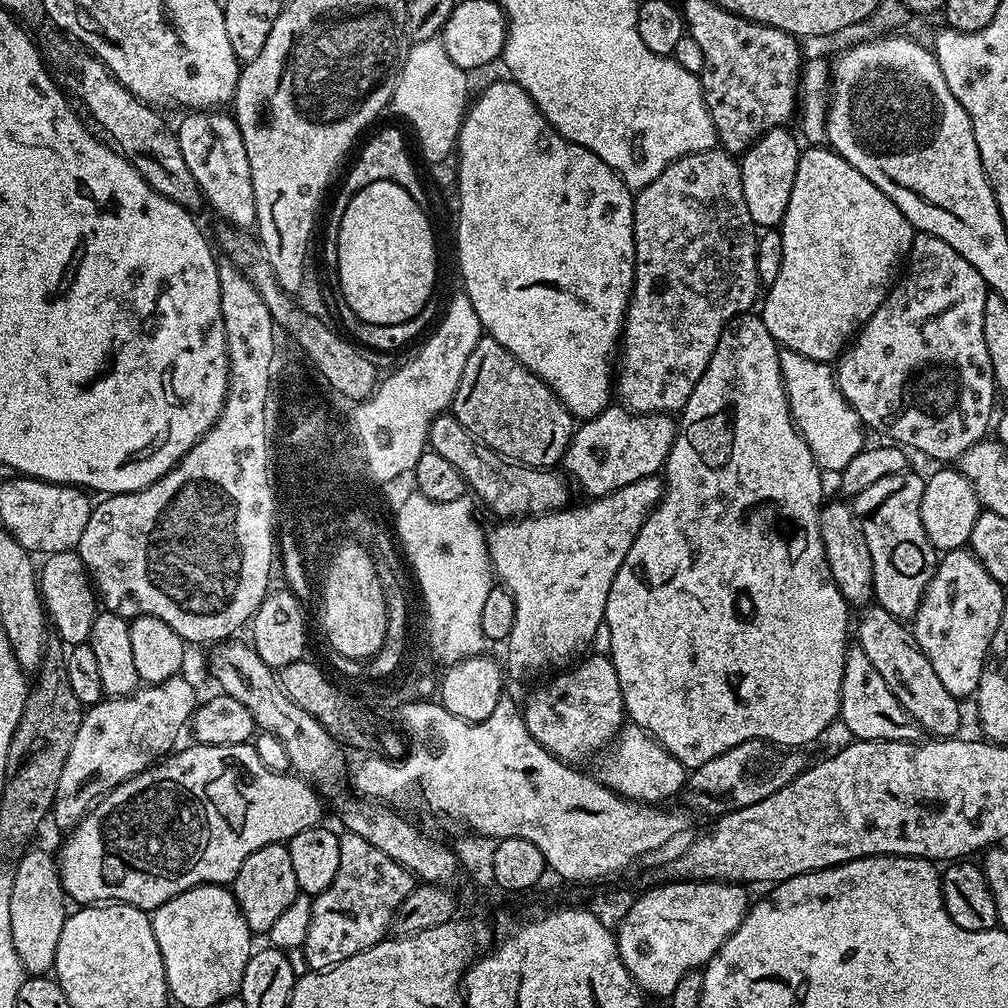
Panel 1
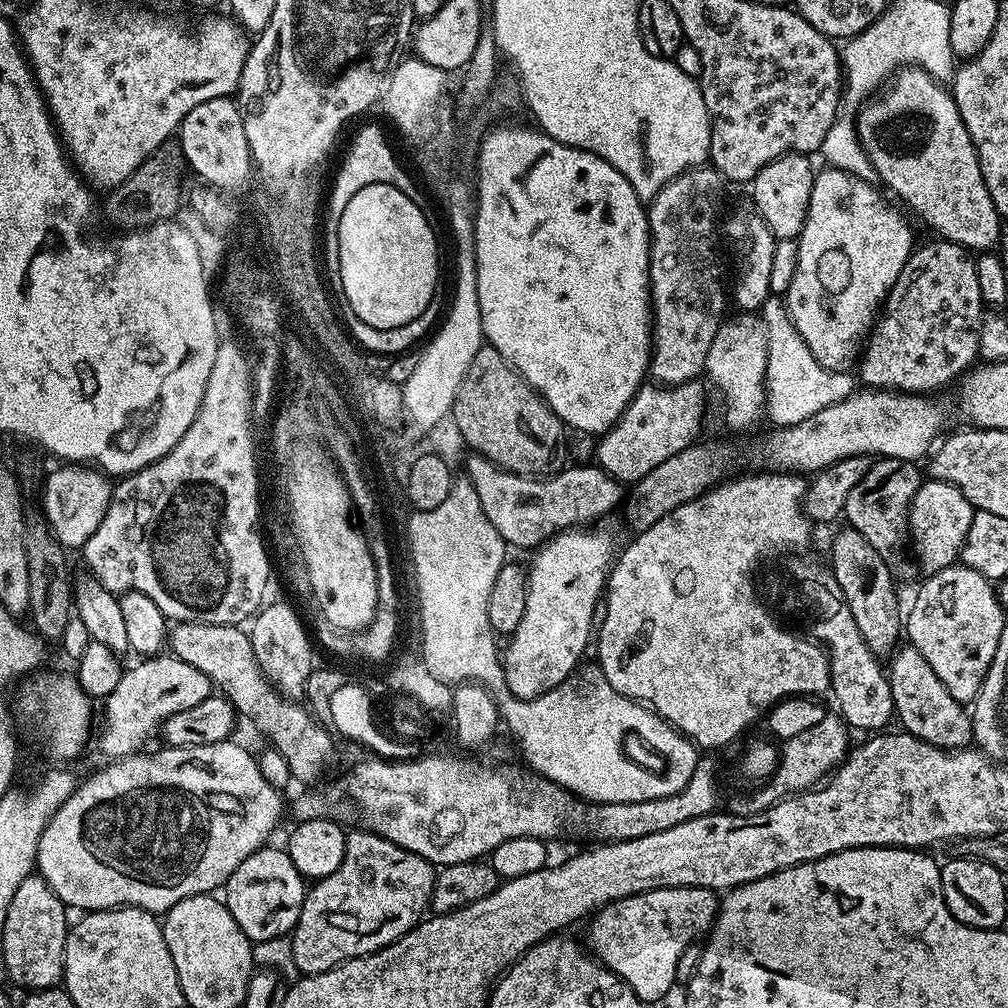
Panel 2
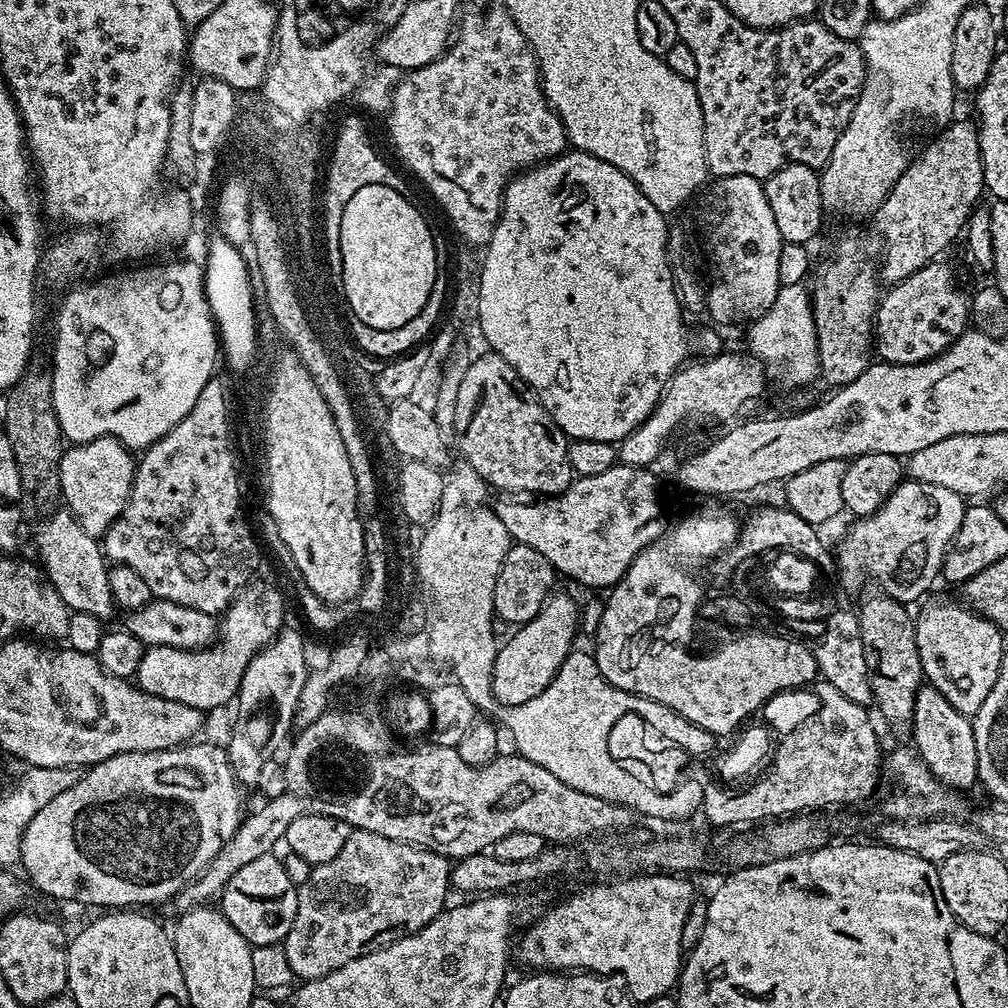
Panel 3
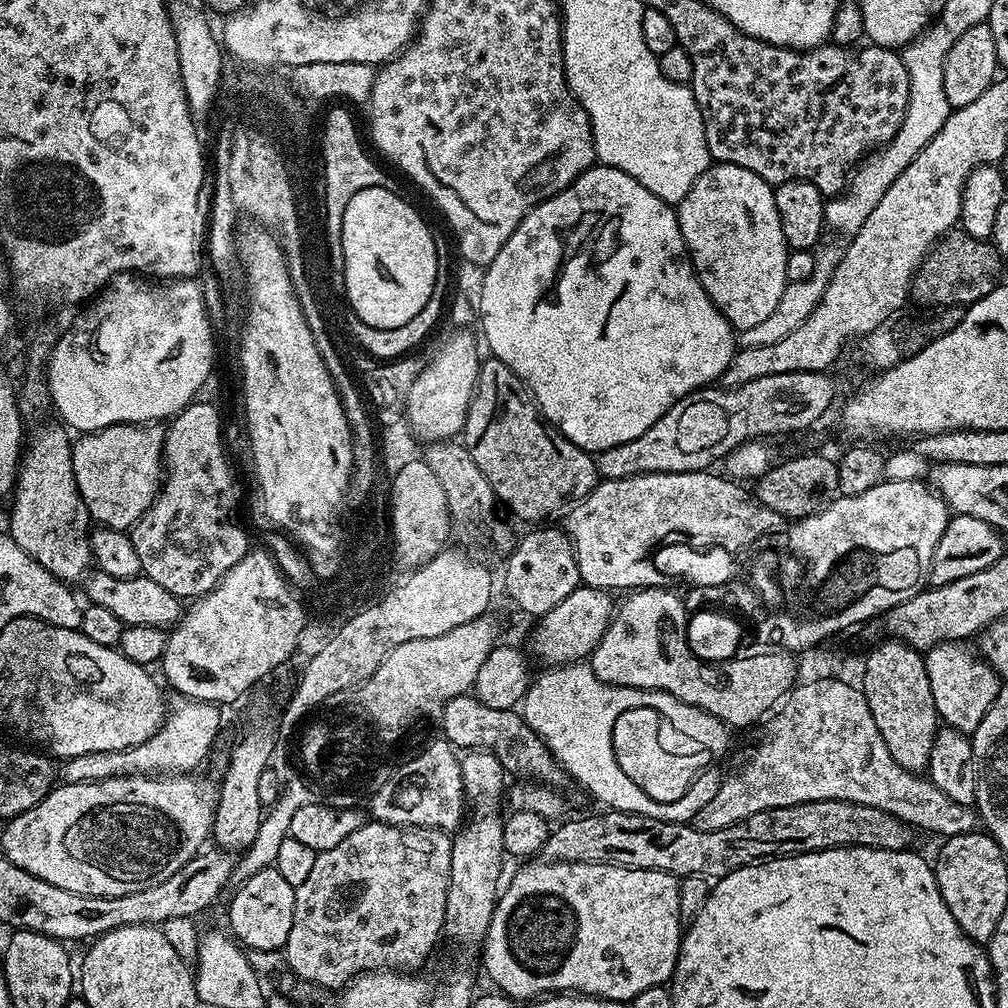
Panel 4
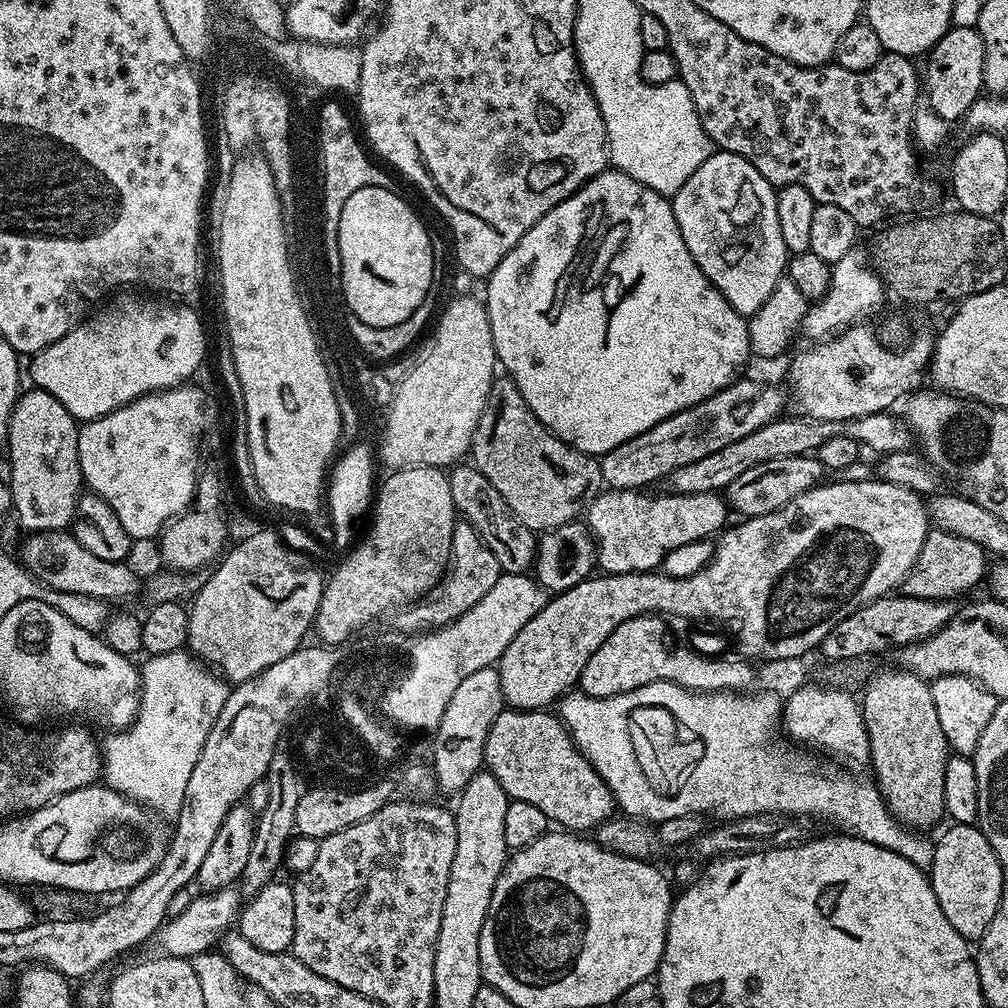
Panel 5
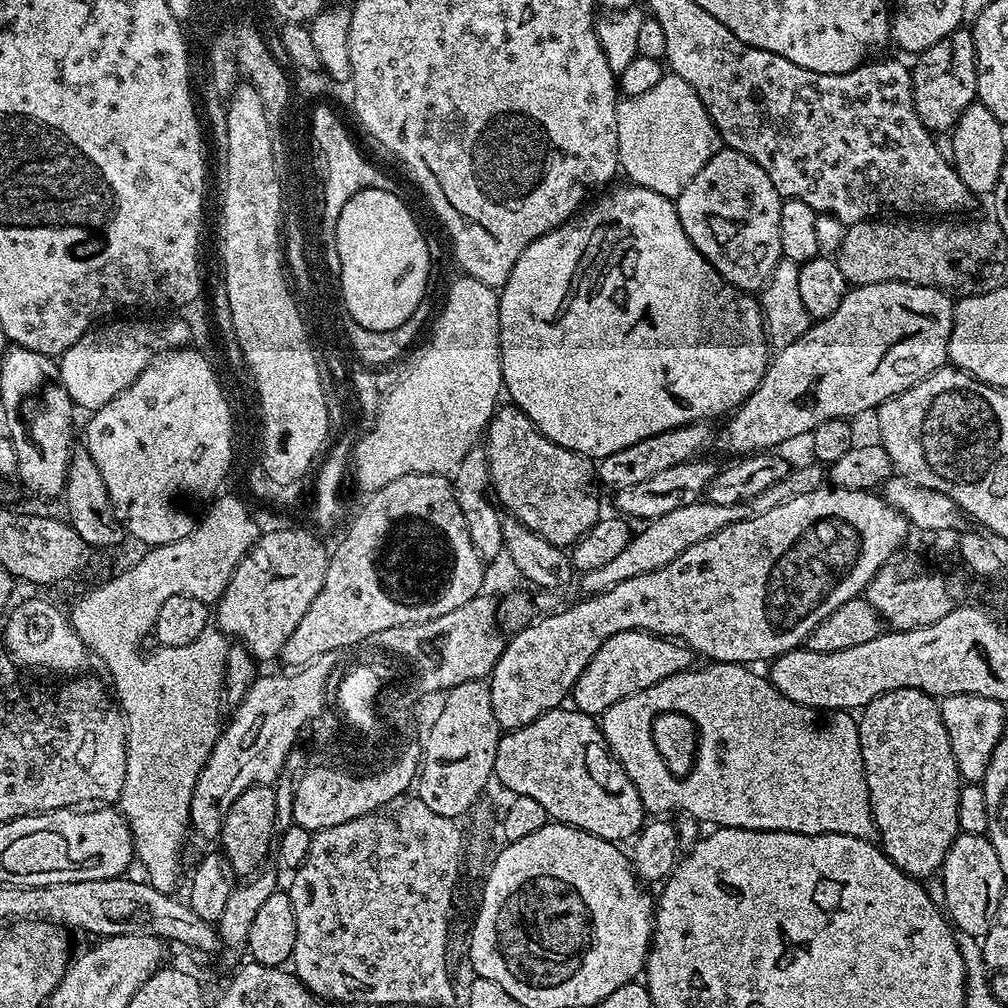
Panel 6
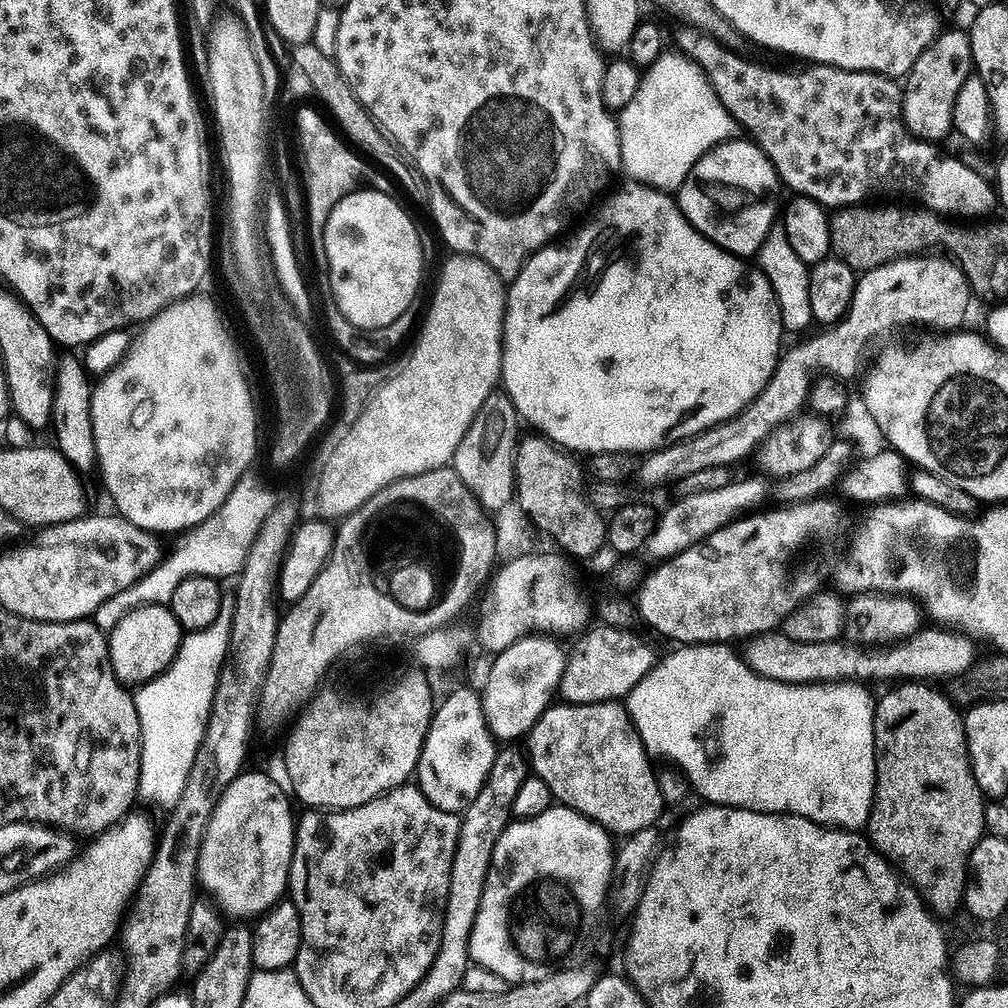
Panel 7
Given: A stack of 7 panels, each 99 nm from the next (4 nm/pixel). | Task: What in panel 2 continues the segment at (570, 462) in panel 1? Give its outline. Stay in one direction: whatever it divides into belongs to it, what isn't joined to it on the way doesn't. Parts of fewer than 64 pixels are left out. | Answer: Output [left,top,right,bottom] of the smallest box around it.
[594,382,705,486]

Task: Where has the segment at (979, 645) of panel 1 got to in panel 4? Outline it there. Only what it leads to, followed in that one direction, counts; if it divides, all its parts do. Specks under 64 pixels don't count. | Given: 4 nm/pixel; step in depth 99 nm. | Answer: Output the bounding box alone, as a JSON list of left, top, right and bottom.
[924,640,1002,734]

